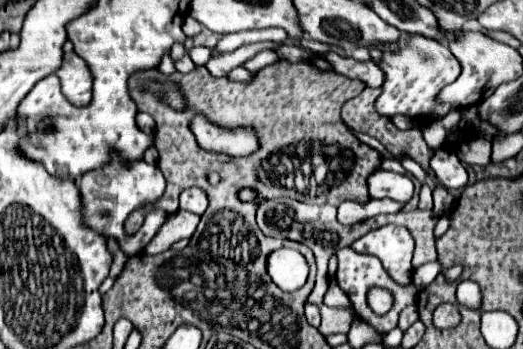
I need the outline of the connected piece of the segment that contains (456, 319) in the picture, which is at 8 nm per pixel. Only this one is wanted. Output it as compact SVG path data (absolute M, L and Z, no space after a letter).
M443 303L433 313L433 323L438 329L452 328L461 321L461 315L455 305Z

